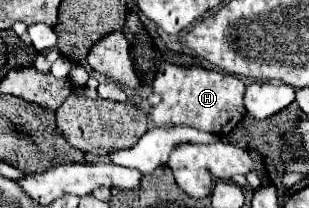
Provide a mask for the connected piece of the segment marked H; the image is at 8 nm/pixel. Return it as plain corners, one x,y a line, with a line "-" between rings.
162,63
152,89
162,97
162,103
150,109
150,119
156,127
188,125
214,135
228,135
246,113
246,85
242,79
228,73
218,73
204,67
180,67
172,63

